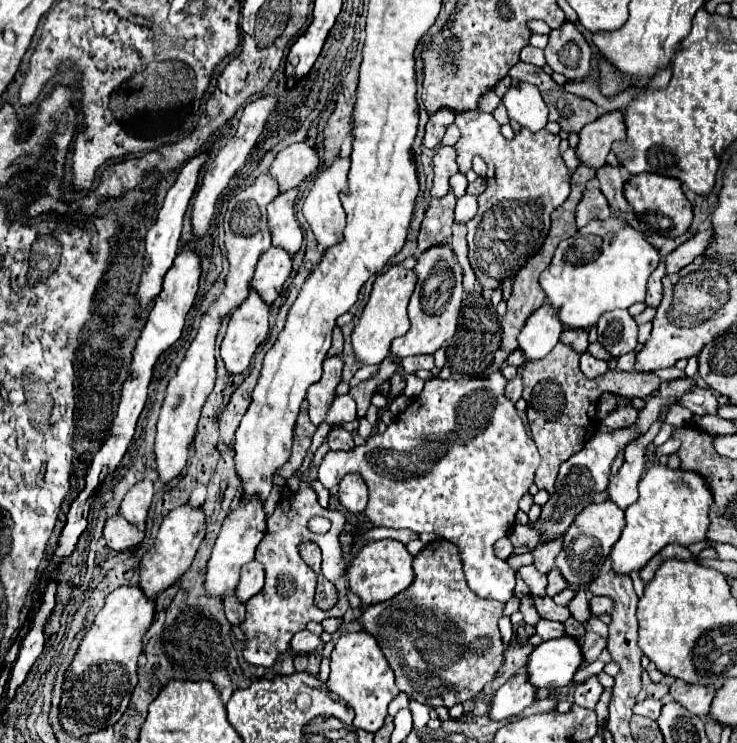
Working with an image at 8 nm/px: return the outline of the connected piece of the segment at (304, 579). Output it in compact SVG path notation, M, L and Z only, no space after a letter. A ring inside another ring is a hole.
M304 477L300 479L298 491L292 491L288 497L278 501L272 517L268 519L268 531L266 531L260 547L256 549L256 561L260 561L264 565L266 585L258 595L254 595L246 603L246 619L240 625L242 633L246 635L244 659L250 665L272 667L278 661L278 655L282 655L284 651L290 649L290 639L298 631L306 629L306 625L310 621L320 623L328 617L342 617L346 613L346 609L348 609L348 599L344 595L344 587L346 587L344 569L346 569L346 565L342 561L342 549L338 543L338 535L344 529L344 521L346 519L340 511L320 507L320 503L316 501L316 491L310 487L310 481ZM316 515L328 517L332 521L332 529L326 535L316 535L306 527L308 519L316 517ZM302 541L312 541L320 547L320 551L322 551L322 575L330 583L334 583L334 587L340 595L336 605L328 611L322 611L314 605L316 573L298 555L298 545Z

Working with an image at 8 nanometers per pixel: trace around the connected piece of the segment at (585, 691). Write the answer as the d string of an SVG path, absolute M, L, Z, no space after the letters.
M590 677L590 679L586 679L582 685L576 687L576 691L574 691L574 703L580 705L580 707L584 707L584 709L594 711L596 703L598 703L598 699L600 699L600 695L602 695L602 691L604 691L604 689L602 689L602 685L598 683L598 679L596 679L596 677Z

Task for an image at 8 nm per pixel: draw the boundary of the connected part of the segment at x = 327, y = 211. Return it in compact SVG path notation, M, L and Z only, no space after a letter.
M336 157L330 167L326 167L324 171L318 173L318 177L314 179L314 185L308 191L304 205L302 205L304 219L310 223L312 233L316 235L316 241L324 249L328 249L340 241L340 235L342 235L342 229L346 223L346 215L344 215L344 209L340 203L340 193L348 185L348 169L350 169L350 157Z

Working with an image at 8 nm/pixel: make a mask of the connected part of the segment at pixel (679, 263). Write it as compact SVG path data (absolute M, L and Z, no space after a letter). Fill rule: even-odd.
M712 229L708 231L702 231L702 233L696 233L694 237L690 237L686 243L682 243L676 251L672 251L664 263L666 263L666 273L672 275L672 273L678 273L682 267L690 265L700 253L704 247L708 247L712 239Z

